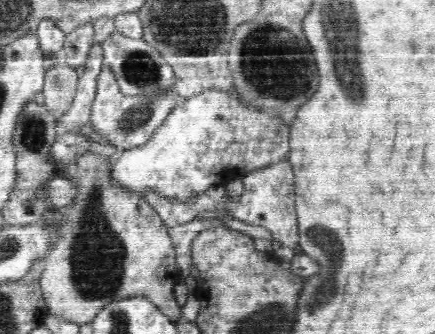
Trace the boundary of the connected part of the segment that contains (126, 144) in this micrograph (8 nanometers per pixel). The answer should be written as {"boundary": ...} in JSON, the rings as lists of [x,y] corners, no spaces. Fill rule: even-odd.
{"boundary":[[[104,66],[102,72],[98,74],[97,95],[91,108],[90,122],[98,131],[98,135],[106,139],[106,144],[119,148],[119,153],[141,147],[153,138],[158,128],[165,122],[166,116],[173,111],[178,96],[174,88],[160,89],[150,96],[125,94],[121,91],[113,69]]]}

